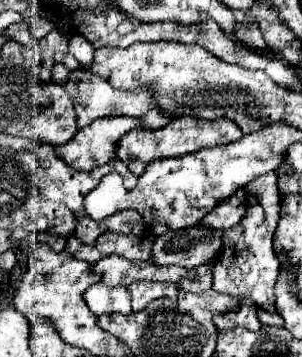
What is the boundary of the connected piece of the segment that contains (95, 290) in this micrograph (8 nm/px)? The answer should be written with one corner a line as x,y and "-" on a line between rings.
94,284
84,292
84,300
92,310
92,314
96,316
110,312
120,312
120,314
132,312
128,288
108,288
104,284

